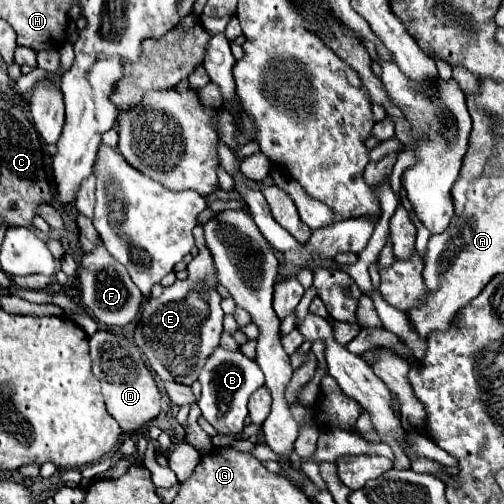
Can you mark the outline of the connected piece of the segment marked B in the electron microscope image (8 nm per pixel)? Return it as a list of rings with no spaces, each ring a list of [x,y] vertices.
[[[219,347],[215,349],[215,353],[211,353],[205,367],[201,369],[199,383],[203,385],[201,397],[197,401],[197,405],[201,407],[201,415],[217,429],[219,435],[239,437],[245,427],[247,399],[255,389],[259,389],[265,383],[259,365],[241,355],[239,351],[227,351]]]

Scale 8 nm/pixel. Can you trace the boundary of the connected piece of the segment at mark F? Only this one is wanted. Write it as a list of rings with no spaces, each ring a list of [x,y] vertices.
[[[101,241],[91,253],[83,253],[83,257],[79,259],[77,279],[81,289],[81,301],[99,323],[107,327],[125,327],[137,317],[143,305],[143,295],[133,285],[127,269],[123,269],[123,265],[111,257],[111,253],[103,247]]]

